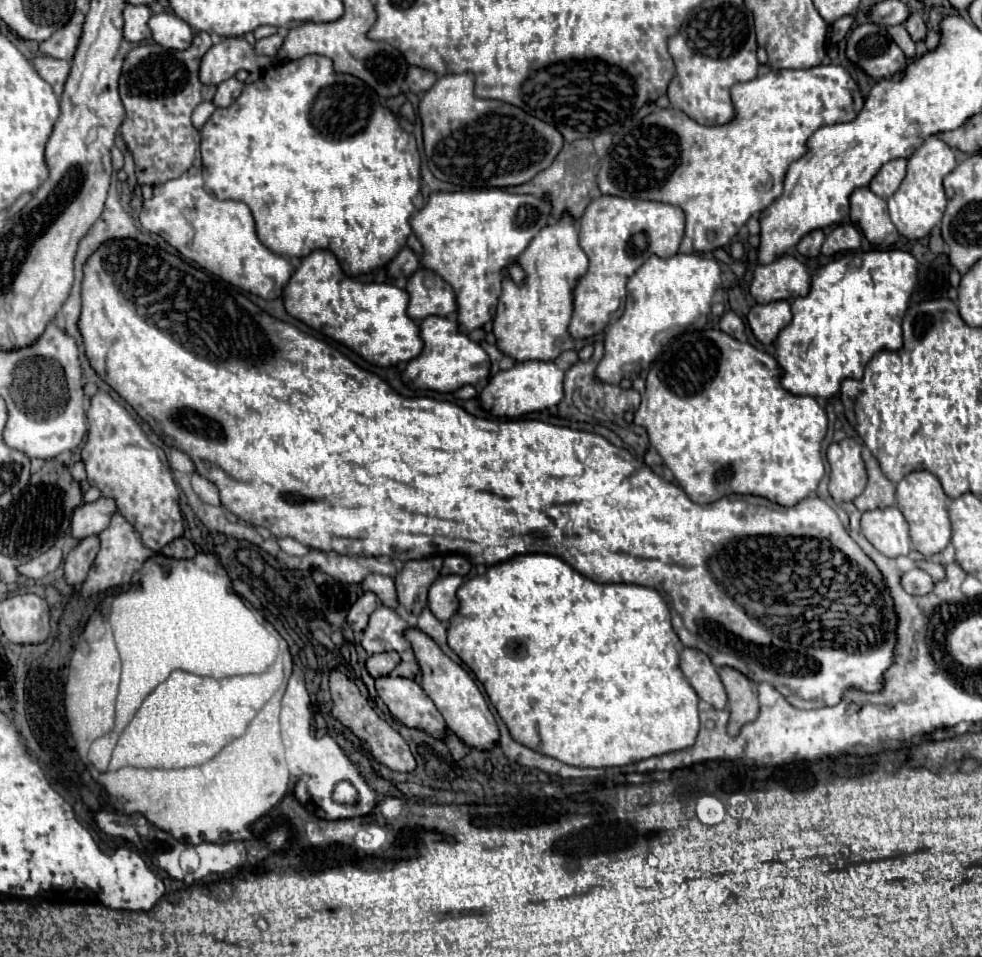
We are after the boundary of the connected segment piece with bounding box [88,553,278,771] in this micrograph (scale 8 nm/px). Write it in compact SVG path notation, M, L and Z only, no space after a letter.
M196 553L192 559L172 559L166 555L152 555L146 559L144 567L132 577L132 587L120 593L112 603L110 625L114 631L116 647L122 659L120 691L116 701L116 721L114 729L98 737L88 751L88 759L96 771L106 771L114 743L118 741L124 727L132 721L134 713L146 699L146 695L156 689L168 675L176 669L190 671L194 675L206 675L214 679L224 679L226 675L250 675L266 671L278 655L278 641L272 637L254 617L254 613L244 605L244 601L230 587L230 577L224 571L220 557L216 553Z

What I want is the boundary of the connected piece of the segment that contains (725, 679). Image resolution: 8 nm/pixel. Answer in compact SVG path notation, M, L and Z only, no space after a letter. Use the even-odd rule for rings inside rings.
M720 667L718 673L728 693L728 703L730 703L728 733L734 737L738 735L742 725L752 723L758 717L758 709L760 709L758 685L752 679L748 679L744 673L732 667Z

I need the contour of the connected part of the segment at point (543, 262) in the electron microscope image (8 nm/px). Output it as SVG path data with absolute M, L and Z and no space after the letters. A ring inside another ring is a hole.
M564 213L554 225L542 227L514 261L522 267L526 277L518 285L504 269L502 295L494 317L496 345L504 355L510 355L518 361L556 359L562 351L574 349L576 341L568 333L568 323L572 317L572 291L576 281L588 269L588 257L578 245L574 217Z

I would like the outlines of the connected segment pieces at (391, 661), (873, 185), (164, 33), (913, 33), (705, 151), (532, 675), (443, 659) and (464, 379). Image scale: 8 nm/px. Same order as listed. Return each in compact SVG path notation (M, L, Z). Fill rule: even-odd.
M378 653L378 655L370 655L370 659L366 661L366 669L374 679L378 679L390 675L390 671L398 665L398 661L400 659L396 653Z
M892 159L880 167L880 171L870 181L870 189L878 195L888 199L902 183L906 175L906 159Z
M172 13L152 15L148 27L152 29L152 39L166 49L186 49L194 35L190 25Z
M910 13L908 19L904 21L904 27L906 27L908 35L912 37L912 41L924 41L924 37L926 37L926 25L924 25L920 13Z
M818 65L818 67L810 67L810 69L778 69L778 71L768 71L766 75L760 75L752 81L746 83L736 83L730 87L730 97L736 109L736 115L730 123L726 125L718 125L718 127L704 127L700 123L696 123L694 119L690 119L686 113L678 111L678 109L658 109L650 115L646 115L642 121L638 121L636 125L632 125L624 135L616 135L616 141L612 145L612 149L608 151L608 155L604 157L600 169L598 169L598 187L604 195L618 195L618 197L636 197L636 199L648 199L648 201L662 201L662 203L670 203L676 205L684 211L686 215L686 229L684 235L692 239L694 243L694 251L698 253L706 253L706 251L714 251L718 247L724 247L736 233L738 229L754 215L764 211L770 203L774 203L780 195L782 195L782 177L786 173L786 169L794 159L800 159L806 153L806 139L820 127L824 125L836 125L836 123L846 123L850 119L854 119L854 115L858 115L858 111L862 109L864 97L858 91L858 85L854 83L854 79L846 73L844 67L840 65Z
M536 553L536 555L518 555L510 561L490 567L486 575L478 575L464 581L456 595L460 601L460 611L454 615L454 619L450 619L448 645L474 671L478 681L484 685L492 705L496 707L498 715L506 723L514 741L574 767L628 765L628 763L636 763L648 757L680 751L694 745L694 739L698 735L698 695L680 671L680 665L678 665L680 655L676 645L678 635L672 629L666 601L658 595L658 591L642 585L594 583L588 577L574 571L566 561L554 555Z
M408 627L404 631L404 637L410 643L410 647L414 649L416 661L420 665L422 689L434 701L436 709L440 711L440 715L446 721L446 727L450 731L454 731L470 747L476 747L476 749L494 747L498 741L498 725L496 725L494 715L490 713L480 689L476 687L472 677L466 673L466 669L462 665L458 665L456 661L452 661L448 655L444 655L442 649L434 643L434 639L430 635L426 635L424 631L420 631L418 627Z
M430 315L420 323L420 339L424 343L418 357L414 357L406 369L404 375L416 389L430 389L438 393L450 393L460 389L462 385L478 385L490 375L490 359L486 351L474 343L468 335L458 333L456 321L450 321L446 317Z

